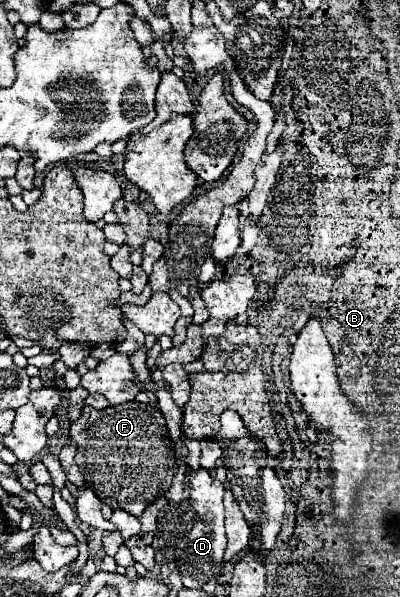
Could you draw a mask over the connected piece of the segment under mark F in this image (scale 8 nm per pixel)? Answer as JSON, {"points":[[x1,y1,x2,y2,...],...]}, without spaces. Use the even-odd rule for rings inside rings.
{"points":[[127,402,121,406,111,406,107,410,97,410,93,406,85,406,81,410,79,420,75,420,71,424,69,438,79,446,77,466,83,472,85,484,97,494,97,498,103,504,107,504,111,508,121,508,129,514,139,516,159,496,167,494,173,474,175,474,175,444,169,438,169,430,167,430,163,414,157,408,153,408,151,404]]}

